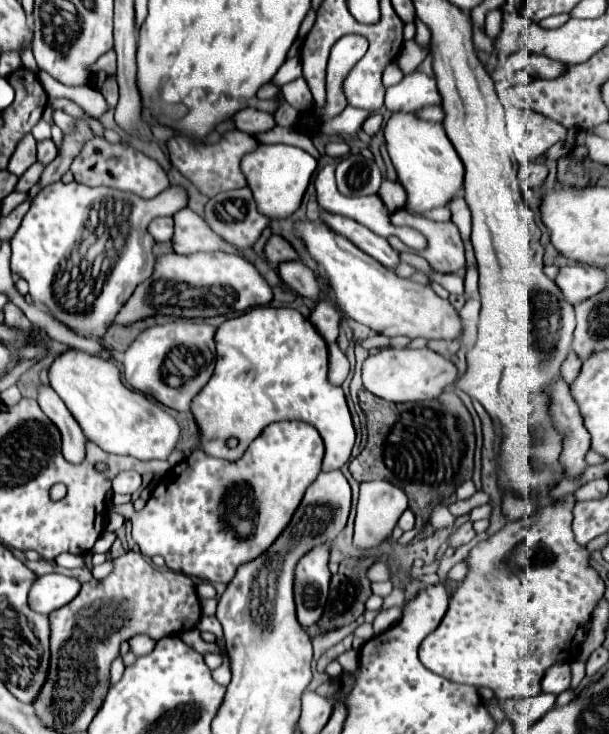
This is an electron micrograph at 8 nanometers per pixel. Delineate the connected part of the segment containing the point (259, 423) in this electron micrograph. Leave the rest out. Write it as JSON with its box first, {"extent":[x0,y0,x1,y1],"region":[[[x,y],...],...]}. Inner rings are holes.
{"extent":[191,308,355,472],"region":[[[253,308],[223,322],[215,342],[215,372],[191,402],[191,412],[201,428],[201,448],[207,454],[237,460],[271,422],[303,420],[315,426],[325,442],[323,472],[337,470],[349,460],[355,444],[353,418],[343,390],[327,380],[325,340],[299,310]],[[229,438],[237,438],[239,448],[227,448]]]}

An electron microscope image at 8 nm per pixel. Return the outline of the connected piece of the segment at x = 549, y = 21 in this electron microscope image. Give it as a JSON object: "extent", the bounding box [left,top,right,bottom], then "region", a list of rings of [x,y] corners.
{"extent":[539,14,571,28],"region":[[[557,14],[557,16],[549,16],[549,18],[541,20],[541,22],[539,22],[539,26],[543,26],[543,28],[559,28],[559,26],[563,26],[563,24],[565,24],[569,18],[571,18],[569,14]]]}

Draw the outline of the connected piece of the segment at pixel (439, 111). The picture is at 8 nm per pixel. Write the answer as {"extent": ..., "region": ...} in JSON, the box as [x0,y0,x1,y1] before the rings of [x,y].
{"extent":[415,106,445,122],"region":[[[443,106],[419,108],[419,112],[415,112],[415,116],[421,118],[421,120],[429,120],[429,122],[443,122],[445,120],[445,110],[443,110]]]}

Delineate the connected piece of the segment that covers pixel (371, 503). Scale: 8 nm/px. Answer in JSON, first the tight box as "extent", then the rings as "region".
{"extent":[353,482,407,548],"region":[[[363,482],[353,542],[359,548],[371,548],[381,544],[397,526],[401,512],[407,510],[407,496],[391,482]]]}

